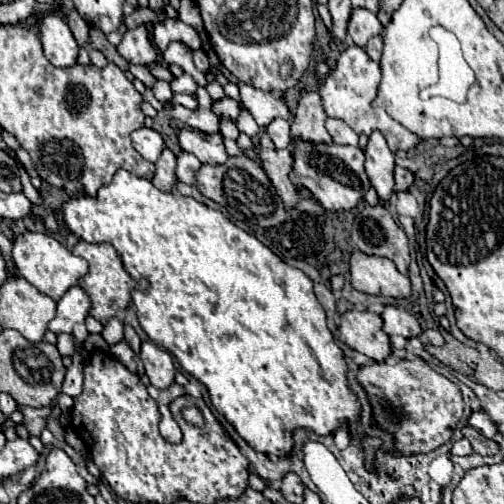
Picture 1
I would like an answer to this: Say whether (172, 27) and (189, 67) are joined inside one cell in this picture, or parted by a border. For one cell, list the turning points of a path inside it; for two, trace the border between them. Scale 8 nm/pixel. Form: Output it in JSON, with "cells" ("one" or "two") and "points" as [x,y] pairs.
{"cells":"two","points":[[160,55],[173,42],[182,42],[192,51]]}

